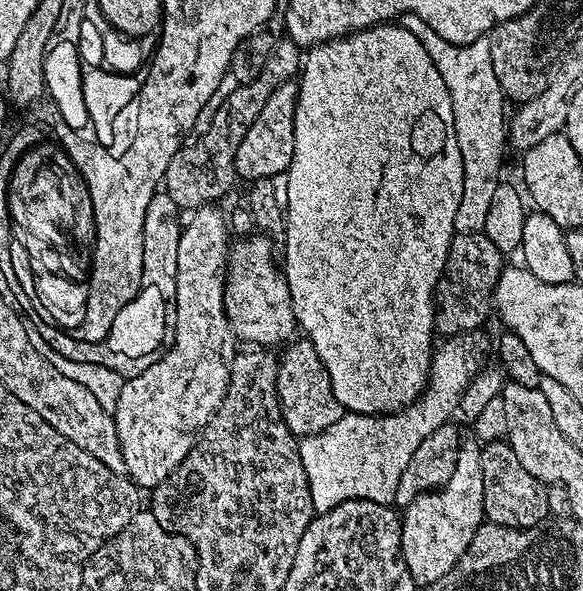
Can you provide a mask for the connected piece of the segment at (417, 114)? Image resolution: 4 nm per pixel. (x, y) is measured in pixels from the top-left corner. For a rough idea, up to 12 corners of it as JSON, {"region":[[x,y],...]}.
{"region":[[384,21],[297,79],[281,270],[344,412],[431,376],[453,101]]}

